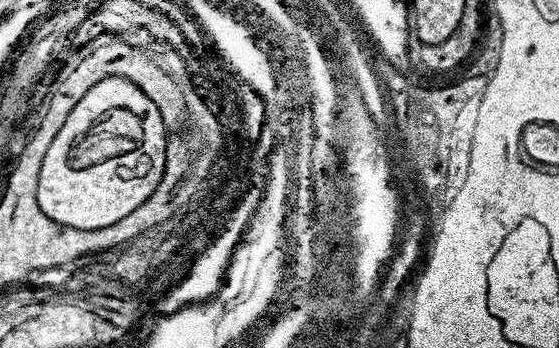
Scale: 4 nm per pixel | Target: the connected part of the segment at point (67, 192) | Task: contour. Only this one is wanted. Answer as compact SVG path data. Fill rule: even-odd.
M108 78L95 84L71 108L71 116L59 128L47 156L43 156L43 168L37 181L37 199L39 208L64 226L71 228L107 228L115 220L123 220L127 212L139 208L147 200L152 190L160 182L164 170L164 154L167 129L161 119L159 108L135 84L122 78Z

